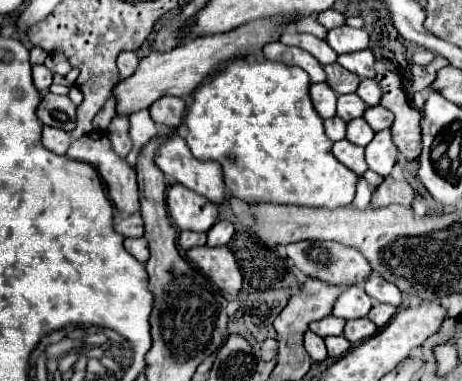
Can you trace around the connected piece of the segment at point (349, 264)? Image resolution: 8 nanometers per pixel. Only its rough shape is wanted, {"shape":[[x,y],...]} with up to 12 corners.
{"shape":[[294,242],[288,258],[332,286],[364,282],[366,258],[340,242]]}

